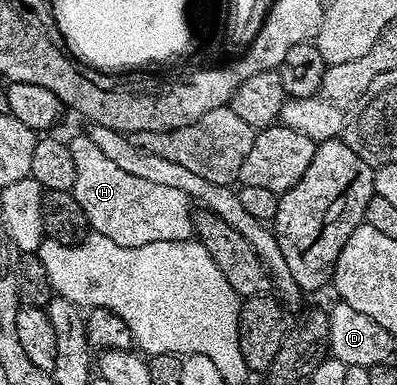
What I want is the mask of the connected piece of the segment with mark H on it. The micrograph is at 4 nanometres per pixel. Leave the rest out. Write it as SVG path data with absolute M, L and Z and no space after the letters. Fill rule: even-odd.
M82 134L69 141L72 162L76 162L76 182L73 186L76 202L84 210L86 223L104 238L112 238L125 248L148 246L148 242L176 242L189 240L195 235L192 199L184 190L175 187L158 186L147 179L138 178L120 170L90 140Z

